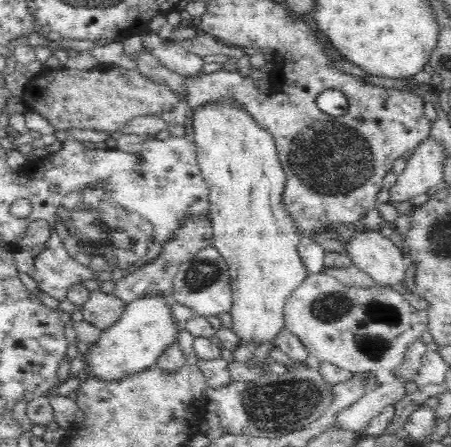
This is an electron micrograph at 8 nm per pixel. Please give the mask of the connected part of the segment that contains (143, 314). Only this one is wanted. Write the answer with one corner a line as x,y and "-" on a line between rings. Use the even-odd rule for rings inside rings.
138,299
128,303
124,316
110,328
101,331
98,340
84,354
82,372
98,383
118,383
130,375
142,372
157,364
158,357
174,338
178,338
178,326
164,299

